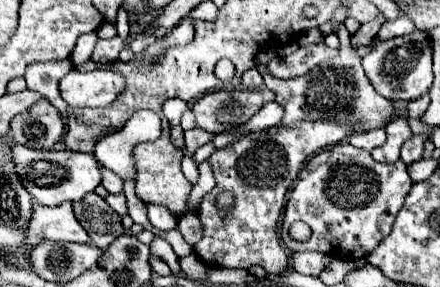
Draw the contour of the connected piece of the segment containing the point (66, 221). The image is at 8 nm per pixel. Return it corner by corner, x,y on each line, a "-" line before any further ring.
64,202
56,208
34,204
26,242
30,248
34,248
42,240
66,240
66,242
90,244
90,236
74,218
70,202

